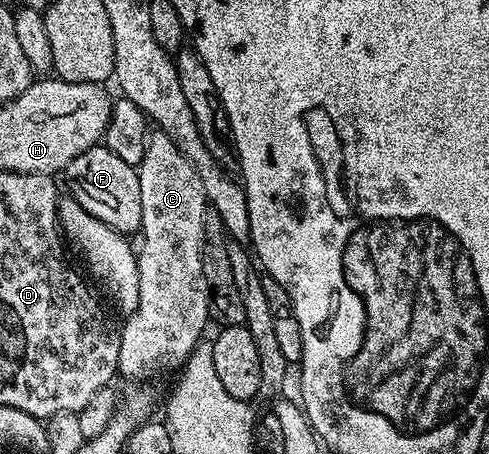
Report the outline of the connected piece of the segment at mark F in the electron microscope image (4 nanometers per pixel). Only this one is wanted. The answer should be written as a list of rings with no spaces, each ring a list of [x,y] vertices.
[[[103,145],[91,147],[78,157],[74,157],[74,161],[70,161],[70,165],[64,168],[62,175],[63,178],[68,178],[68,187],[72,190],[69,191],[71,198],[76,199],[78,205],[82,205],[82,209],[86,209],[86,213],[90,213],[90,217],[98,217],[98,221],[106,221],[106,225],[110,225],[115,231],[121,231],[126,236],[139,232],[142,221],[140,172],[137,168],[126,165],[126,161],[122,161],[122,157],[118,157],[118,153],[114,153]]]

